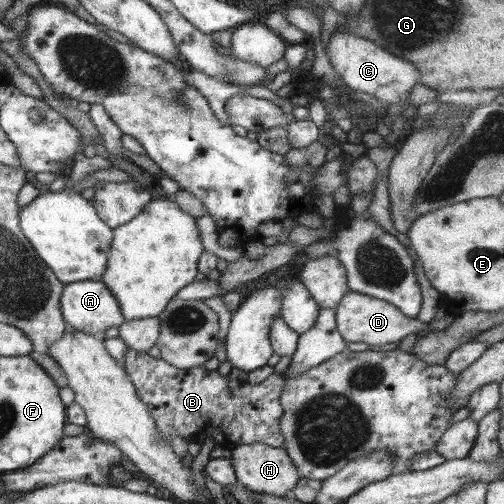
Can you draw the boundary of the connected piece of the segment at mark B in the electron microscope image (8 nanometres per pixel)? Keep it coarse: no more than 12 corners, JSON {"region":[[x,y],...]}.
{"region":[[124,362],[161,438],[286,443],[283,374],[232,390],[204,365]]}

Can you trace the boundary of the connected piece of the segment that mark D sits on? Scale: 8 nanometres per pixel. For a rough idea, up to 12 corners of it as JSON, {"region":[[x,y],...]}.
{"region":[[351,290],[335,307],[348,342],[369,346],[420,334],[426,323]]}

